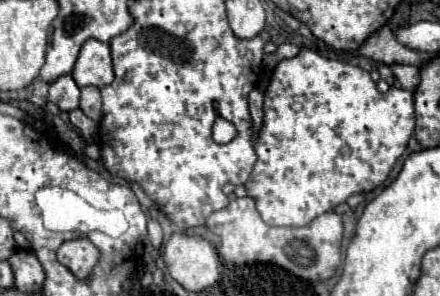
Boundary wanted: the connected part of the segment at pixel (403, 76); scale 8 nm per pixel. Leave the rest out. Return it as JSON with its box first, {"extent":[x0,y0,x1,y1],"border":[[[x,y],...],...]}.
{"extent":[390,65,420,91],"border":[[[392,65],[390,67],[396,75],[396,79],[402,83],[402,87],[406,91],[414,91],[420,83],[420,69],[412,67],[412,65]]]}

